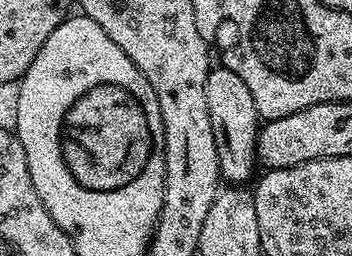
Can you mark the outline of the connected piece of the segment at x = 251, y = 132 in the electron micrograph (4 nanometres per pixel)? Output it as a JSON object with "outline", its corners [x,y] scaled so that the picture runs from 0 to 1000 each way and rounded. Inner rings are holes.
{"outline":[[[614,258],[594,277],[585,305],[585,430],[597,430],[597,492],[608,492],[608,570],[619,570],[628,691],[659,727],[702,723],[702,703],[719,699],[716,668],[733,656],[727,547],[739,531],[744,473],[722,414],[722,379],[665,273]]]}

